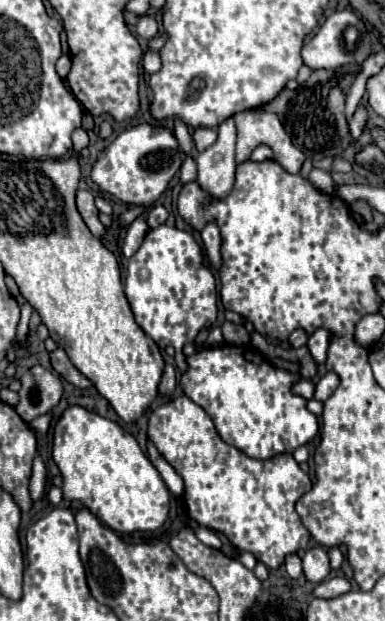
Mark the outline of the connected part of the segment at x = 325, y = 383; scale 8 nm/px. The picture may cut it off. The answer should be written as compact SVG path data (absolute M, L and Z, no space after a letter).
M328 371L328 373L316 383L316 395L314 395L314 399L326 401L326 399L332 395L332 391L338 387L338 383L340 383L340 377L338 377L336 373Z

